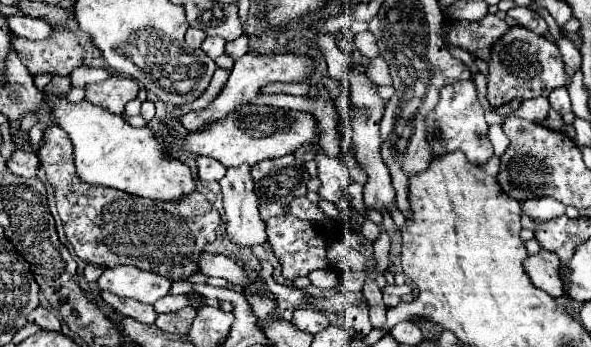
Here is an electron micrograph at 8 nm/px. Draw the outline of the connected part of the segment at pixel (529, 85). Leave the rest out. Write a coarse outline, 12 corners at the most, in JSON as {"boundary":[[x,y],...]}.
{"boundary":[[510,27],[492,47],[486,99],[568,87],[556,43]]}

